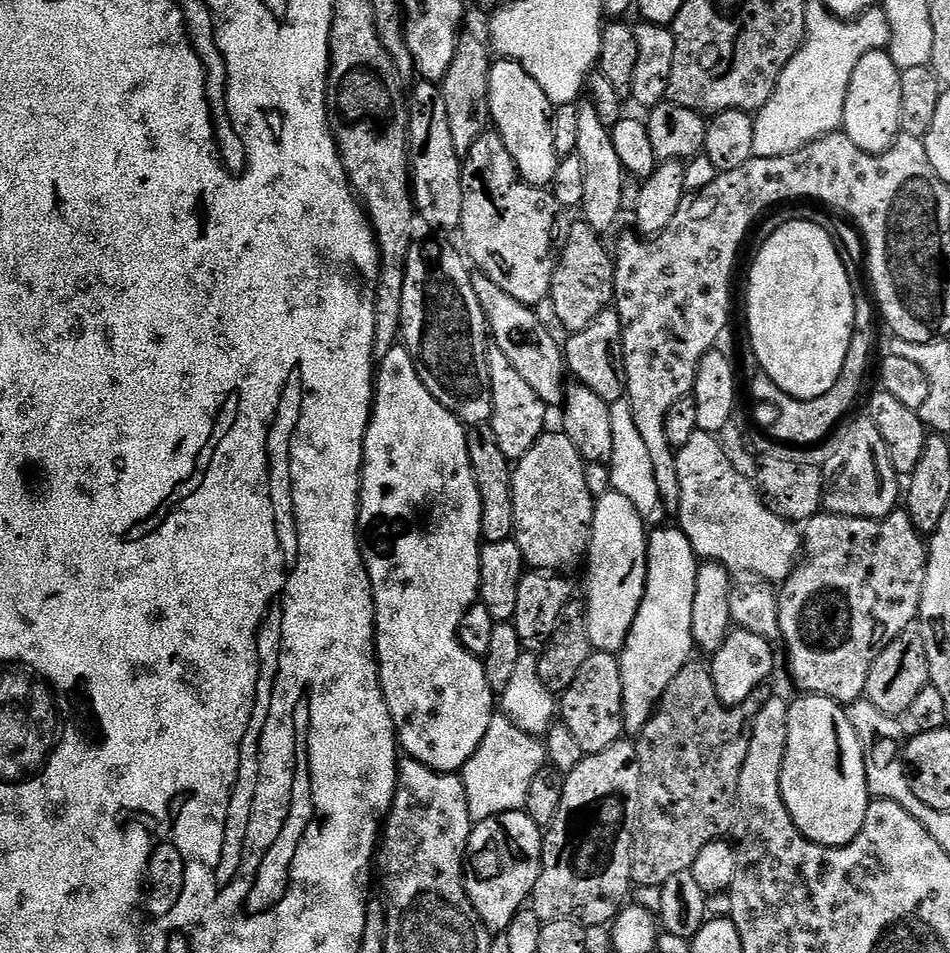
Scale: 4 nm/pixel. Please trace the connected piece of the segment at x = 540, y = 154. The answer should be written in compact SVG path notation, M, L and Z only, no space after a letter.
M497 59L490 70L488 110L491 123L499 132L502 142L506 142L506 150L510 150L510 158L514 158L520 176L534 188L547 189L556 179L562 158L554 150L554 106L546 98L542 86L538 86L538 82L526 74L518 61Z

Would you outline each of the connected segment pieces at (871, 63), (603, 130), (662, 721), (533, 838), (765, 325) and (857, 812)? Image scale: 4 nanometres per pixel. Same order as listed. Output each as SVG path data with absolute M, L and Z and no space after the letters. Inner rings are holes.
M887 51L866 54L854 66L844 107L844 135L867 152L885 152L901 135L900 115L902 114L901 70L896 68Z
M591 99L579 101L576 109L578 114L578 142L575 155L580 157L582 170L586 170L586 182L582 189L583 223L590 225L595 232L607 234L616 224L620 216L620 207L624 204L624 180L626 173L614 151L614 142L609 128L602 126L602 118L598 118L598 110L594 110Z
M696 663L682 666L674 682L666 686L666 694L640 731L636 744L640 759L640 811L632 835L630 858L632 883L636 886L663 888L674 874L690 872L698 854L702 854L710 842L725 839L735 829L738 778L742 778L742 762L746 762L746 750L750 750L752 723L758 718L758 710L774 695L773 689L765 686L754 690L746 702L728 708L714 690L709 665Z
M524 810L479 821L473 827L464 857L464 885L478 918L489 932L507 933L514 914L529 903L538 882L543 845L541 825L535 824Z
M792 220L761 246L748 272L748 336L760 363L759 371L765 372L786 394L799 400L818 398L838 382L856 328L853 283L831 234L820 224Z
M800 694L788 706L788 733L786 734L786 754L782 762L780 789L782 802L790 810L794 826L808 840L821 844L823 848L841 848L852 843L866 822L866 810L870 803L866 782L866 762L862 754L862 742L850 726L847 711L825 696Z

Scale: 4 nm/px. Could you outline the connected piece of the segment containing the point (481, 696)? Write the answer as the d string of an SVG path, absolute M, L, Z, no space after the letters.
M393 346L387 354L379 357L378 367L374 372L374 403L372 419L368 422L364 439L364 470L360 474L360 550L364 554L364 565L372 583L374 606L376 607L376 662L380 666L380 685L386 706L390 710L390 718L396 727L396 739L399 747L404 748L411 759L436 772L459 773L464 764L478 750L482 738L486 738L486 730L490 730L490 722L494 715L494 694L490 690L490 682L486 682L486 670L483 659L470 654L460 641L460 623L473 604L477 603L480 594L480 550L482 541L482 502L478 494L478 486L474 482L474 470L470 466L468 453L468 434L465 425L458 417L450 414L426 386L422 386L422 378L418 378L418 370L414 370L414 362L407 348Z

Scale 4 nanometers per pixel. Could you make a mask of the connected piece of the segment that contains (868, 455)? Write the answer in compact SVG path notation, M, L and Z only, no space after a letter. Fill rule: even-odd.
M860 414L857 420L851 420L839 429L840 441L837 442L836 449L829 454L828 461L822 464L822 508L825 513L834 516L880 520L897 511L899 504L896 503L899 500L901 503L902 500L902 480L896 475L890 462L890 454L886 450L886 442L882 442L882 434L878 434L878 426L874 426L874 422L864 414Z

